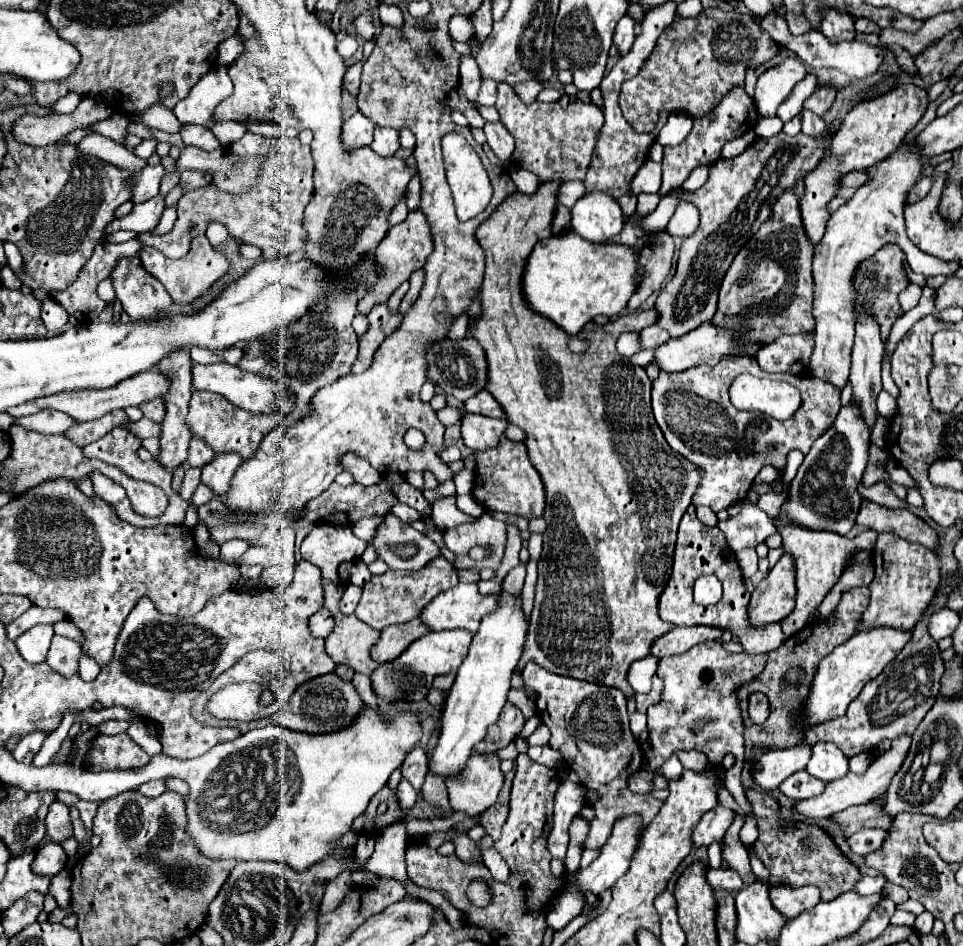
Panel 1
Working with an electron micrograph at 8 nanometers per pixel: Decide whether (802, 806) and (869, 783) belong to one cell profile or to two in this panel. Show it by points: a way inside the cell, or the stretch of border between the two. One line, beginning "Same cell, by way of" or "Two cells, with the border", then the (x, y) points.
Same cell, by way of (835, 797)

